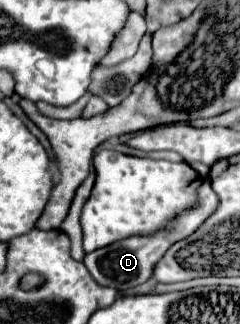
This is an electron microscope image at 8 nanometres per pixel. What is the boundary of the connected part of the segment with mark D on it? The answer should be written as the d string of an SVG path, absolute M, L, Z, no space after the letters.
M203 180L199 190L197 190L197 206L183 210L181 214L177 214L167 228L151 234L151 236L131 236L131 238L123 238L121 242L113 242L107 248L99 248L91 254L85 256L85 266L91 272L91 276L95 278L95 282L99 282L101 286L109 286L115 288L119 292L125 292L129 288L135 288L143 282L147 282L153 276L153 268L155 264L163 258L163 254L169 250L171 244L175 244L177 240L183 240L187 236L191 236L207 218L211 212L215 212L219 200L209 184L209 180Z

